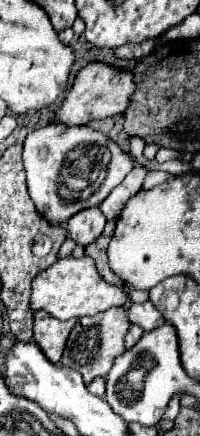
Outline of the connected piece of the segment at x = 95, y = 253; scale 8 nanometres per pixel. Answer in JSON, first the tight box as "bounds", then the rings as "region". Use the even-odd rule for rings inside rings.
{"bounds":[86,219,122,287],"region":[[[108,219],[106,229],[102,231],[102,235],[94,241],[94,245],[86,247],[86,255],[94,259],[96,269],[98,269],[98,273],[102,275],[102,279],[104,279],[106,283],[116,285],[116,287],[122,287],[122,281],[120,281],[112,271],[110,271],[110,267],[108,267],[108,257],[106,257],[106,249],[108,249],[108,243],[110,243],[110,239],[112,239],[114,227],[116,227],[116,221]]]}

